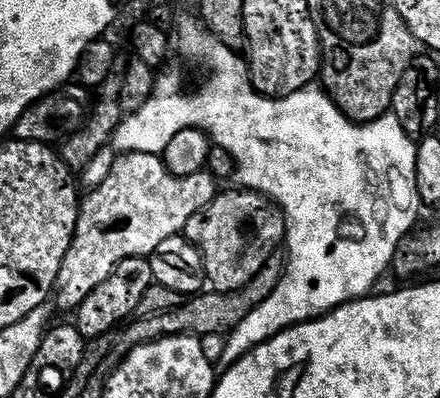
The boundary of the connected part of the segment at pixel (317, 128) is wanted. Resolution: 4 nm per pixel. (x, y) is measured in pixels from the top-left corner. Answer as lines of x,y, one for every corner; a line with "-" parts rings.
205,27
190,28
186,32
186,36
194,45
191,46
190,52
198,60
206,63
206,68
210,71
210,77
202,84
199,92
194,92
189,96
188,93
182,92
182,76
178,72
170,72
166,70
155,79
154,89
144,106
140,106
140,110
123,115
120,126
116,130
112,141
112,147
115,153
125,154
128,152
139,152
140,154
159,155
168,146
168,142
172,142
172,138
176,138
176,134
180,134
180,130
188,130
195,128
200,130
206,136
212,138
212,144
215,148
223,148
228,150
228,154
232,154
234,166
236,169
236,180
239,180
243,189
251,192
258,192
261,196
267,196
269,200
274,201
282,210
283,216
286,217
286,238
285,247
290,247
290,261
286,264
286,269
282,272
282,277
278,280
278,285
271,290
267,296
263,295
253,310
248,314
248,318
244,318
244,322
240,322
240,326
236,326
226,336
226,345
224,346
224,358
220,364
223,369
231,368
240,358
244,358
244,354
251,352
256,346
260,346
264,342
268,342
272,338
276,338
276,334
280,334
284,330
288,330
297,324
303,324
309,320
316,320
319,316
327,316
329,312
341,304
350,304
353,300
361,300
373,293
374,288
378,284
378,279
393,265
396,250
401,246
402,241
415,231
414,223
418,220
418,208
423,207
423,202
418,196
418,187
416,186
416,154
418,153
418,145
415,137
410,136
400,126
400,122
393,114
381,116
378,120
373,120
371,124
356,124
353,120
349,120
346,115
341,112
334,104
333,100
326,95
325,91
318,86
307,86
296,90
287,96
279,96
271,98
269,96
261,96
254,90
254,85
250,82
250,74
247,65
244,63
243,57
237,52
231,51
222,45
216,37
211,36

